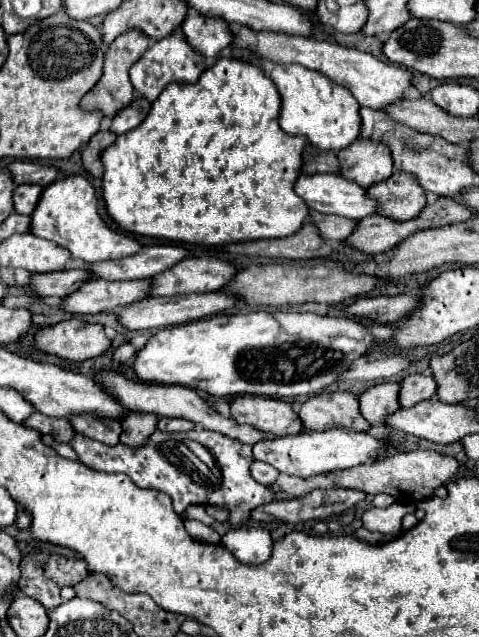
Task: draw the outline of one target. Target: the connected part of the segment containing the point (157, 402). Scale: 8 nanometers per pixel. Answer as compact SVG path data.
M100 372L96 374L96 382L102 382L102 386L110 388L112 394L118 394L118 398L122 398L122 402L126 402L126 406L130 406L130 410L136 412L150 412L156 416L172 416L172 418L186 418L194 424L200 424L206 430L214 430L214 432L222 432L228 438L236 438L240 442L246 442L250 446L254 446L258 440L264 440L266 434L254 430L252 426L240 426L236 424L232 418L224 418L218 412L214 412L192 388L184 388L184 386L158 386L158 384L138 384L138 382L130 382L124 376L116 374L116 372Z

